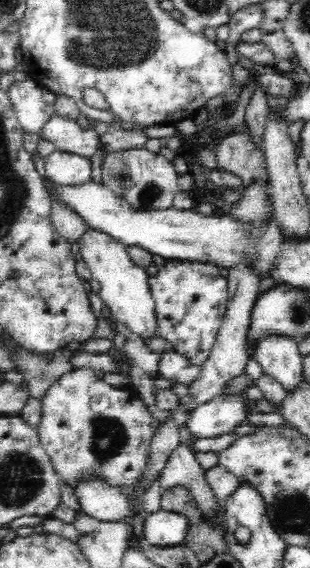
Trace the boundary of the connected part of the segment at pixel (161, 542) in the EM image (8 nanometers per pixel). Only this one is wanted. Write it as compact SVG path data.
M157 511L146 516L143 538L151 546L177 547L187 539L188 521L171 511Z

